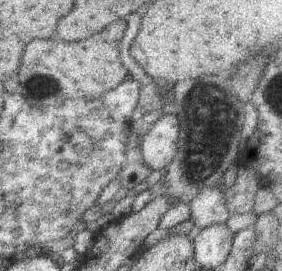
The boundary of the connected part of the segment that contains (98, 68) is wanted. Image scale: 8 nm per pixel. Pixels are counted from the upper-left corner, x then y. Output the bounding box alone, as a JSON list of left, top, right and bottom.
[19,20,127,104]

